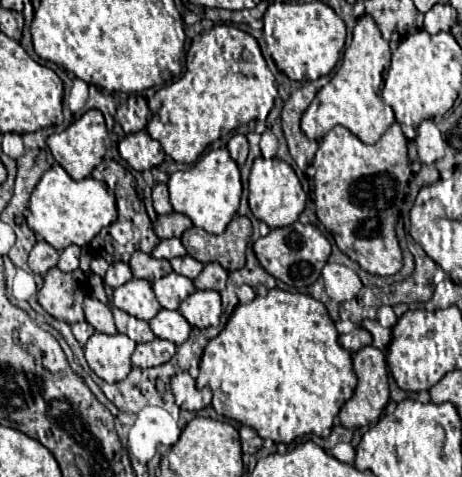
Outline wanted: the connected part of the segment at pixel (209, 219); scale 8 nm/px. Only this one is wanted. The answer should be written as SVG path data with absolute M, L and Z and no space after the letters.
M211 149L191 169L175 171L169 181L169 199L177 213L187 215L195 227L207 233L221 235L239 209L241 175L237 163L229 157L227 149Z

